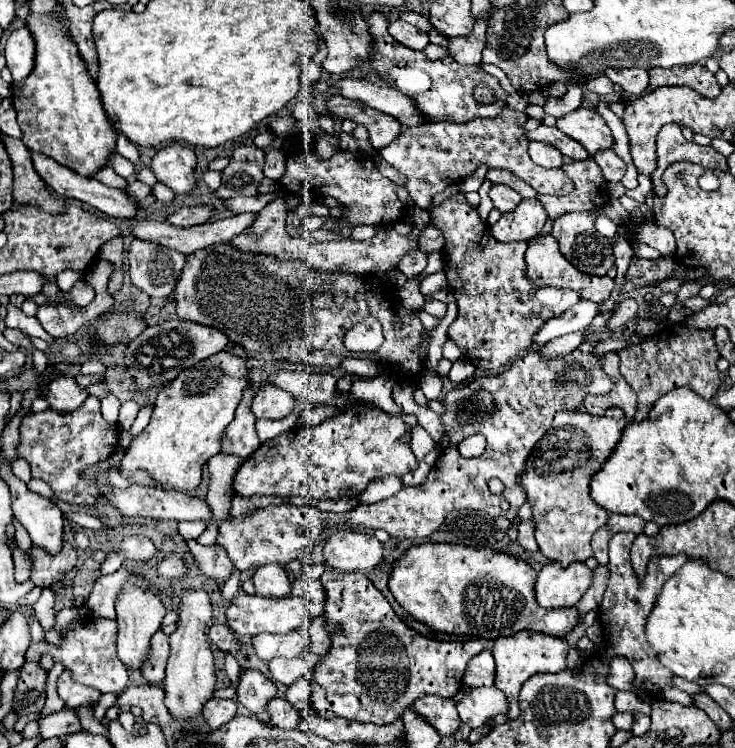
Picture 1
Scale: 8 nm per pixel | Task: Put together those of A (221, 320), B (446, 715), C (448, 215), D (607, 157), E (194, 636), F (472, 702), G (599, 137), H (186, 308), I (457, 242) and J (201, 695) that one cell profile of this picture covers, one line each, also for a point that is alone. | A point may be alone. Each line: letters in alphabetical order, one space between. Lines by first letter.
A H
B
C I
D
E J
F
G

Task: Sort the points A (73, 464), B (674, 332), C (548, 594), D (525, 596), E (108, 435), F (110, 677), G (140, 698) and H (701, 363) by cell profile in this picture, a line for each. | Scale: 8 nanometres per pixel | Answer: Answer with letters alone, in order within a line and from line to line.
A E
B H
C
D
F
G

